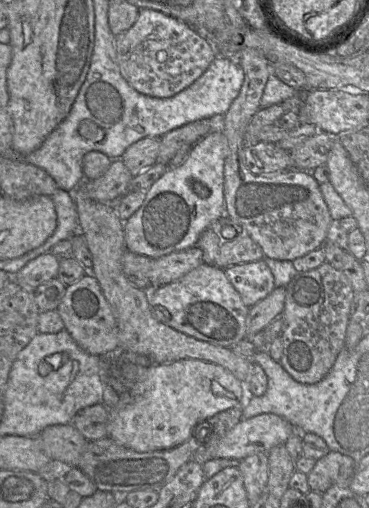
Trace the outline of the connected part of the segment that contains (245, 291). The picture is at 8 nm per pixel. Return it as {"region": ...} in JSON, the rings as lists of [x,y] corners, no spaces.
{"region":[[[264,260],[232,265],[224,271],[249,308],[275,289],[273,274]]]}

